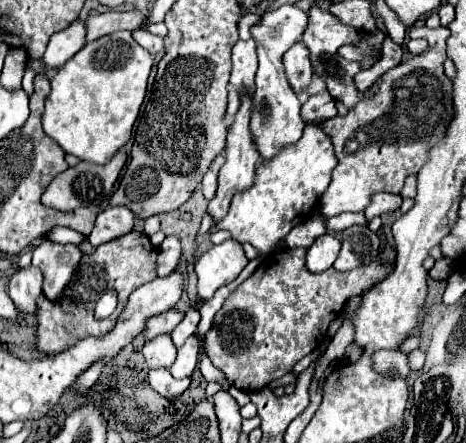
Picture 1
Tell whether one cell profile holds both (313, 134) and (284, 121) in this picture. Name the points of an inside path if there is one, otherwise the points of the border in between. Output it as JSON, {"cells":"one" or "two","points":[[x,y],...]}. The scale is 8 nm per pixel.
{"cells":"two","points":[[262,160],[272,159],[272,156],[279,153],[286,144],[297,143],[302,137],[306,124]]}

